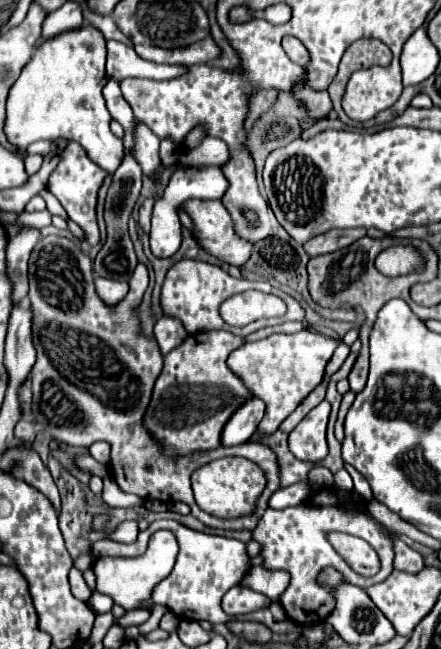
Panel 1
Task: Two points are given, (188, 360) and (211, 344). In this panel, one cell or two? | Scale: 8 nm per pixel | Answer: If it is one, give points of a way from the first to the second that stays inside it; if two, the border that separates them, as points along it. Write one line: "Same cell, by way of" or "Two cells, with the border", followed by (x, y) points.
Same cell, by way of (199, 351)

